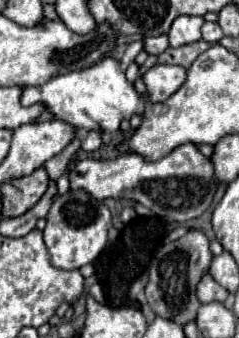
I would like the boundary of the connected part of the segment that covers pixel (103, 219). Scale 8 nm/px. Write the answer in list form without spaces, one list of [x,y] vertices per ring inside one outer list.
[[[67,191],[65,195],[59,195],[47,213],[47,225],[43,229],[43,239],[51,255],[51,265],[71,271],[93,263],[107,243],[109,227],[111,213],[103,201],[91,199],[87,191]]]

